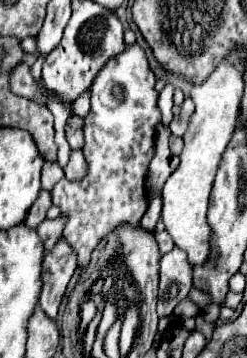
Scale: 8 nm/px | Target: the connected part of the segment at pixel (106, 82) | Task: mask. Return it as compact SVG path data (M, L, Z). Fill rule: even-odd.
M130 45L124 53L114 57L114 61L106 63L106 69L98 73L92 85L92 109L84 117L84 137L86 143L82 147L88 171L82 179L70 181L70 179L60 179L54 189L50 191L52 203L60 207L62 217L66 217L62 237L70 243L72 251L78 257L78 267L86 269L90 263L92 251L100 245L100 241L114 231L120 225L132 225L138 227L142 215L148 209L148 197L146 197L146 187L144 179L148 175L148 165L154 157L156 151L156 125L162 121L162 113L156 105L158 93L154 89L156 77L148 67L148 59L140 45Z

